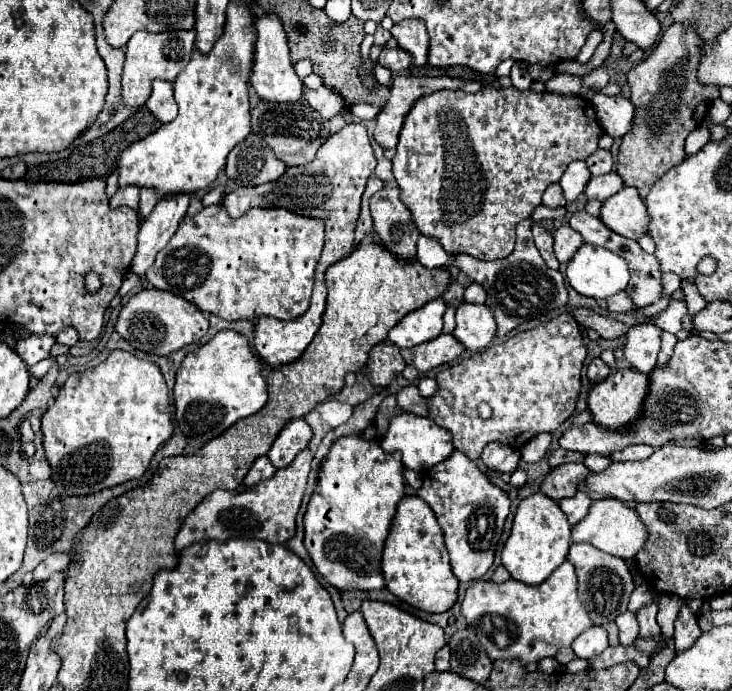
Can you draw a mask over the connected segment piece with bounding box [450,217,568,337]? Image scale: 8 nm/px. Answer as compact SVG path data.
M530 217L518 223L516 247L502 261L480 261L464 253L456 253L450 257L454 267L458 267L466 277L470 277L474 283L480 283L486 289L488 293L486 305L490 307L498 323L498 333L496 333L498 337L504 337L506 333L518 329L520 325L530 325L532 321L544 321L546 317L554 315L558 309L564 309L568 305L568 291L562 273L546 267L544 259L540 257L532 241L530 225L532 225Z

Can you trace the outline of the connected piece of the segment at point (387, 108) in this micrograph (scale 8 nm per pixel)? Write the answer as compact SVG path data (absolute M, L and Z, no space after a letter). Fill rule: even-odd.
M398 75L394 77L392 81L392 87L390 87L390 99L386 101L386 105L382 107L382 111L378 113L376 117L376 131L374 131L374 139L380 147L384 149L390 149L390 147L396 147L398 143L398 133L402 129L402 123L404 123L404 117L406 113L410 111L410 107L414 105L416 99L420 99L422 95L428 95L436 89L462 89L462 91L468 91L468 93L478 93L480 91L480 83L478 81L462 81L462 79L450 79L450 77L404 77L404 75Z

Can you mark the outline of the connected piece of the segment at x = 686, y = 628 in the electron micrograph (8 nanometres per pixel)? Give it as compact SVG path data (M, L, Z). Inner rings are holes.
M682 605L680 613L678 613L678 619L676 619L676 623L674 623L674 627L676 627L676 631L674 631L676 651L688 649L688 647L702 635L696 619L698 619L698 617L696 617L686 605Z

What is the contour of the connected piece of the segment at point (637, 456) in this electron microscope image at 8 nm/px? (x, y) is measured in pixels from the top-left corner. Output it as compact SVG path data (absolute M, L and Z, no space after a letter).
M630 445L624 451L618 451L618 453L610 455L610 459L618 461L618 463L622 463L622 461L644 461L652 455L652 451L654 449L648 447L648 445Z

